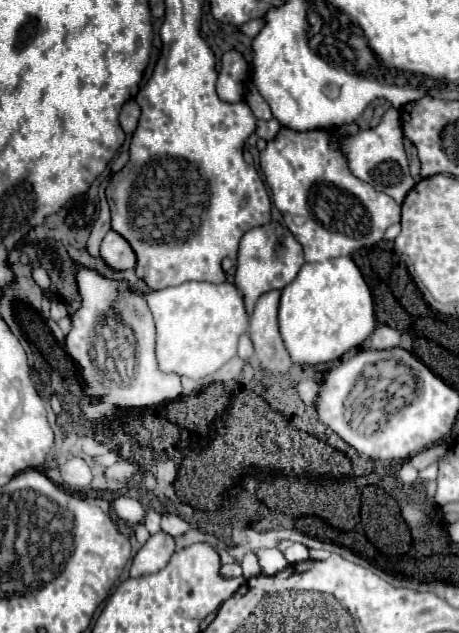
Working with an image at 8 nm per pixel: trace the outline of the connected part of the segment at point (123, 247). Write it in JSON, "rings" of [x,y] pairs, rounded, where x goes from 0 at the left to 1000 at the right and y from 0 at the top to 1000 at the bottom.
{"rings":[[[240,362],[222,378],[218,403],[253,428],[275,428],[296,419],[296,400],[288,397],[283,384],[248,362]]]}

